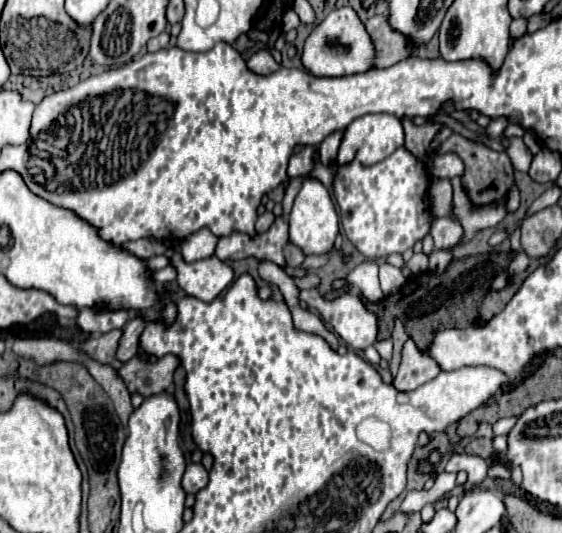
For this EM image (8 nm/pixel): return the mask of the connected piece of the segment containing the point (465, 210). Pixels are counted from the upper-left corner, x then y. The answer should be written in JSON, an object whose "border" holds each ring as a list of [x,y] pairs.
{"border":[[[458,177],[452,179],[452,185],[454,185],[452,215],[464,229],[458,245],[468,243],[482,229],[496,227],[506,217],[506,201],[504,201],[504,207],[472,207],[472,203],[468,203],[468,195],[460,187]]]}

